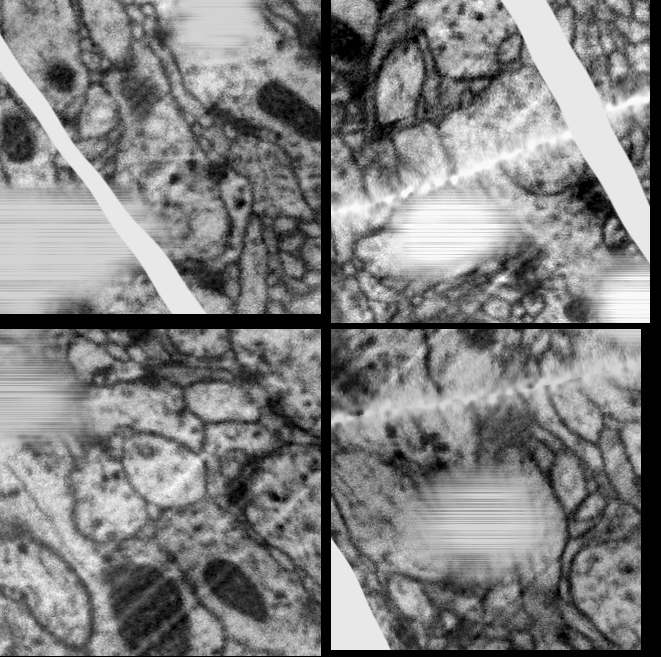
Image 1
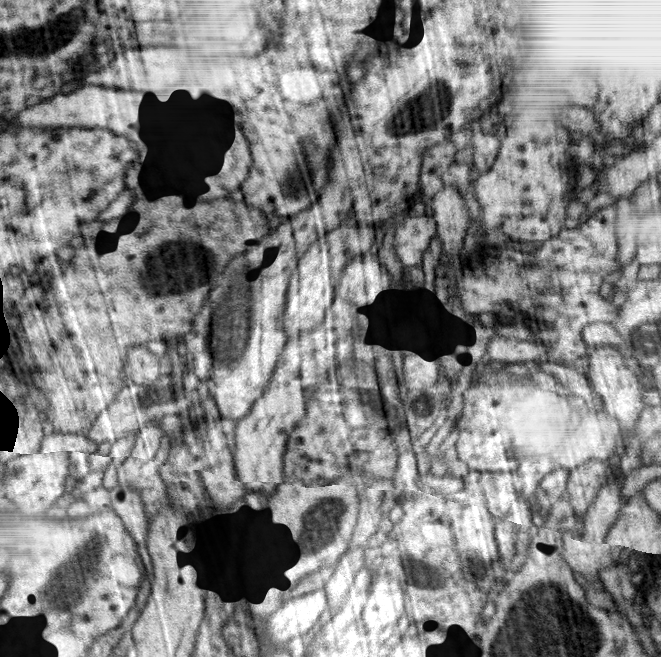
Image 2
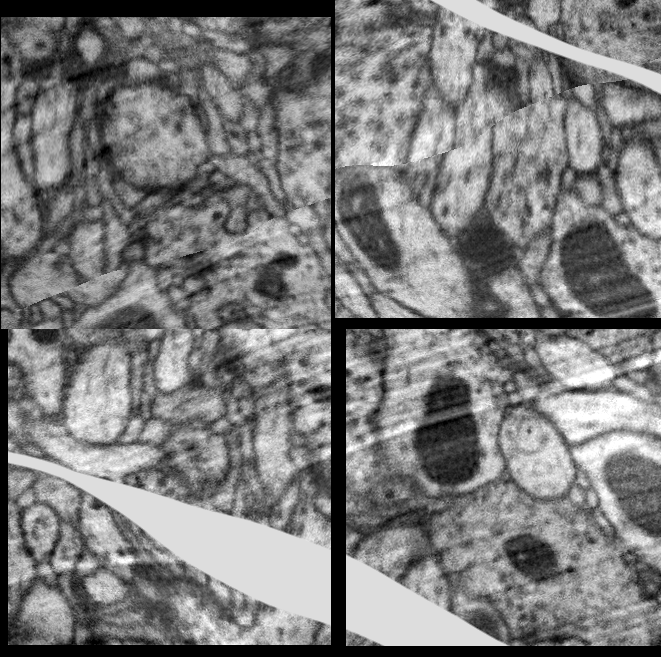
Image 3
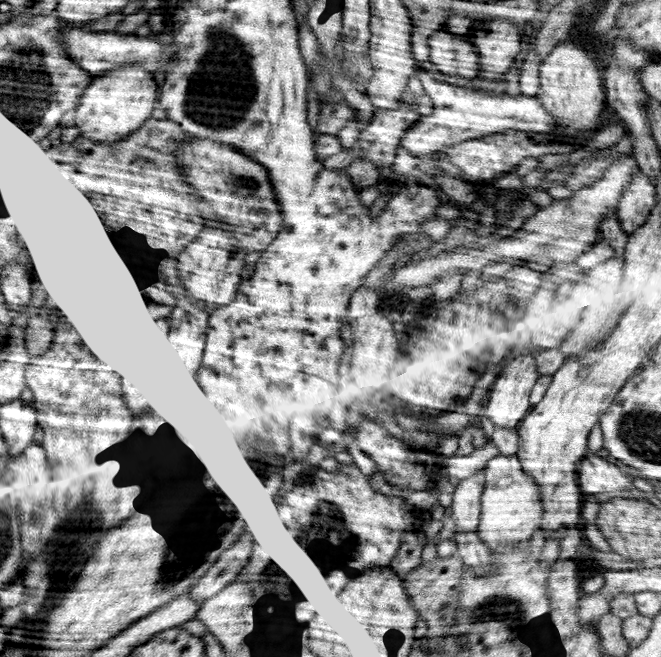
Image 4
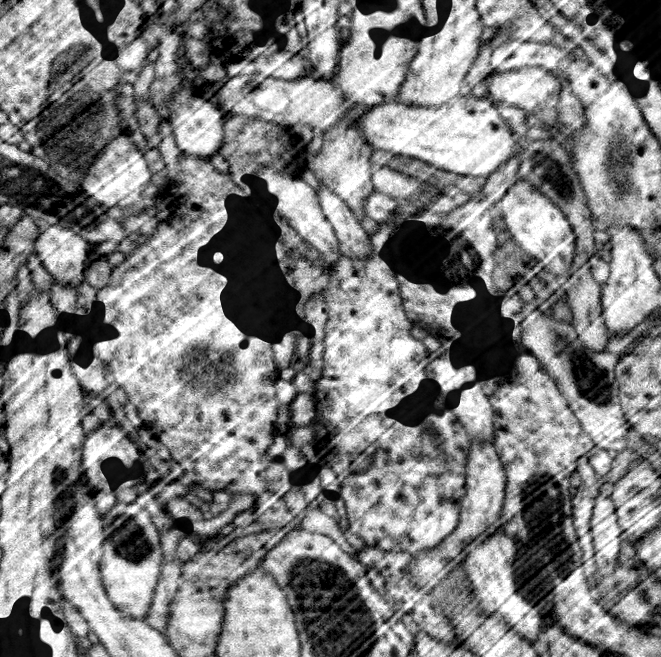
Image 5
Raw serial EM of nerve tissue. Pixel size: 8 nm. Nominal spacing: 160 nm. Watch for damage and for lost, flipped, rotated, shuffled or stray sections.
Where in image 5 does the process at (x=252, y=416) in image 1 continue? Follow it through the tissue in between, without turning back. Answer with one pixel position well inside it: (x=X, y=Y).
(x=536, y=91)

